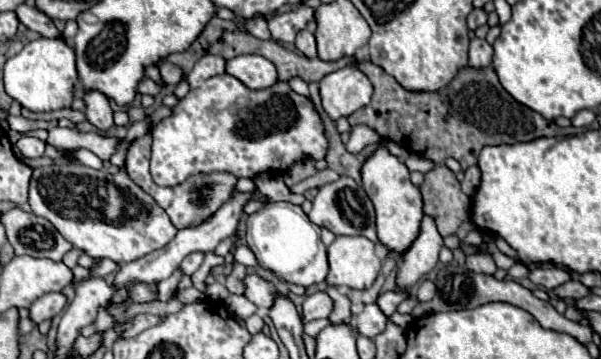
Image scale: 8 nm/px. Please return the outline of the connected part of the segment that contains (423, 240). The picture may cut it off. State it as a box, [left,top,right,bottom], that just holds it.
[395,215,443,289]

